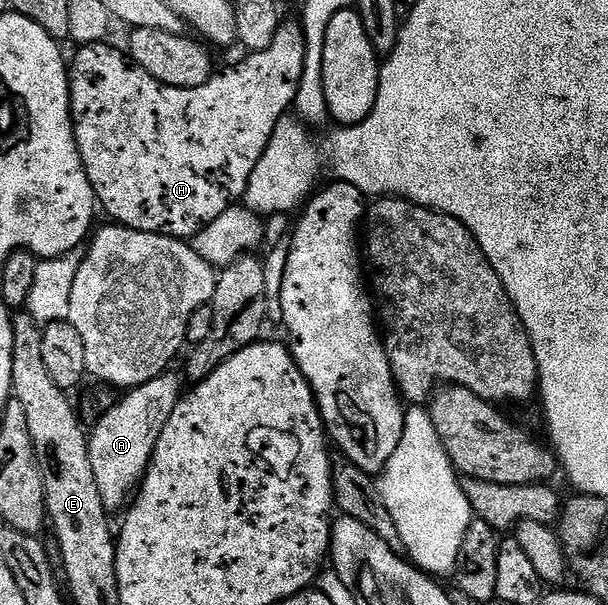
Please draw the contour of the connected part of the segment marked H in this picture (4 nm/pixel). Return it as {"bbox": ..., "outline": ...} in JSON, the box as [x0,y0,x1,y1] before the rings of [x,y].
{"bbox":[69,22,305,242],"outline":[[[287,22],[280,23],[277,34],[273,38],[273,46],[269,46],[260,52],[250,53],[246,58],[240,62],[236,68],[227,68],[223,73],[212,75],[211,80],[207,84],[202,84],[196,88],[178,88],[177,86],[165,86],[161,82],[157,82],[157,78],[150,76],[143,68],[139,68],[126,55],[123,56],[115,48],[110,48],[110,43],[104,42],[101,44],[84,44],[78,49],[79,53],[75,56],[75,61],[72,59],[69,64],[69,79],[71,81],[71,119],[75,121],[75,141],[79,147],[79,153],[83,159],[85,166],[85,174],[89,178],[89,182],[95,191],[95,198],[100,209],[103,208],[111,215],[110,219],[114,223],[133,230],[141,230],[142,232],[152,232],[153,234],[161,234],[162,236],[174,236],[176,240],[184,242],[190,241],[198,232],[205,226],[209,226],[209,222],[213,222],[221,214],[225,214],[225,210],[232,207],[236,202],[242,201],[247,195],[247,187],[249,186],[249,178],[253,178],[253,170],[257,170],[257,162],[261,162],[261,154],[265,154],[265,146],[269,146],[269,138],[273,138],[273,130],[277,126],[277,122],[282,116],[288,115],[292,111],[295,99],[297,98],[297,90],[301,86],[301,74],[305,70],[305,34],[303,33],[302,23],[295,22],[295,24],[287,24]]]}

